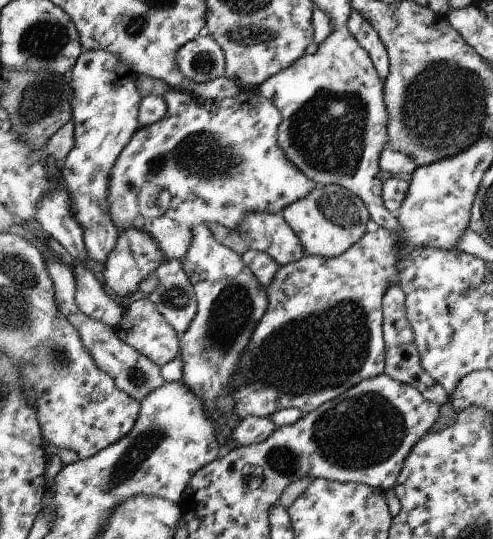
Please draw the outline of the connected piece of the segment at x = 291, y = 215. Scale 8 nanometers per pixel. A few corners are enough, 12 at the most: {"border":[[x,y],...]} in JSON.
{"border":[[317,185],[280,214],[306,255],[339,257],[369,213],[339,185]]}

